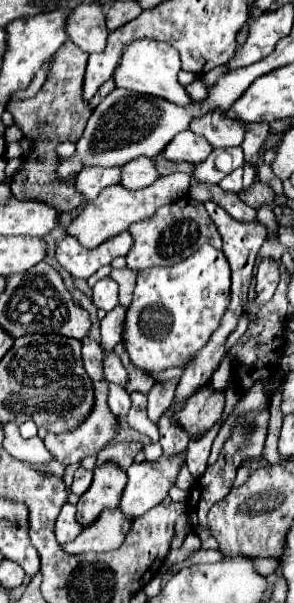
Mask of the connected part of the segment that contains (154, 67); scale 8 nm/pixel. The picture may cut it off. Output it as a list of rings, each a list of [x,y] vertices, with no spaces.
[[[133,40],[123,48],[123,56],[113,72],[113,80],[117,88],[135,90],[139,94],[161,96],[175,104],[191,104],[193,100],[187,96],[185,88],[177,82],[179,70],[181,70],[179,52],[171,44],[157,42],[157,40]]]

